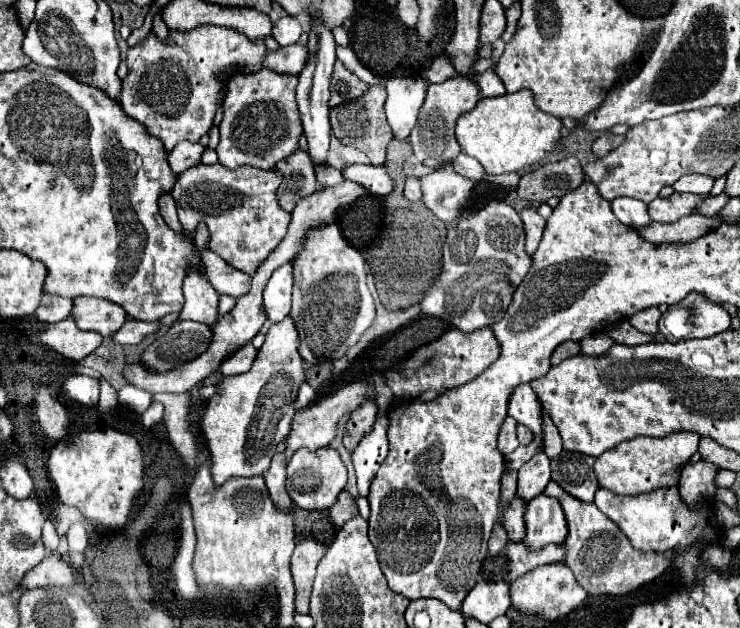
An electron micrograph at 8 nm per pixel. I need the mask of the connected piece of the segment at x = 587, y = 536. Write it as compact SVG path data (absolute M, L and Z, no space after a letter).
M553 480L547 484L545 494L557 498L563 506L567 526L569 526L569 536L565 540L565 548L567 548L565 564L573 570L579 584L591 596L627 594L647 582L653 582L657 576L661 576L669 568L673 552L659 554L659 552L635 550L631 542L627 540L627 536L623 536L621 528L613 520L609 520L603 512L599 512L595 504L575 500L571 494L559 488L559 484L555 484Z

